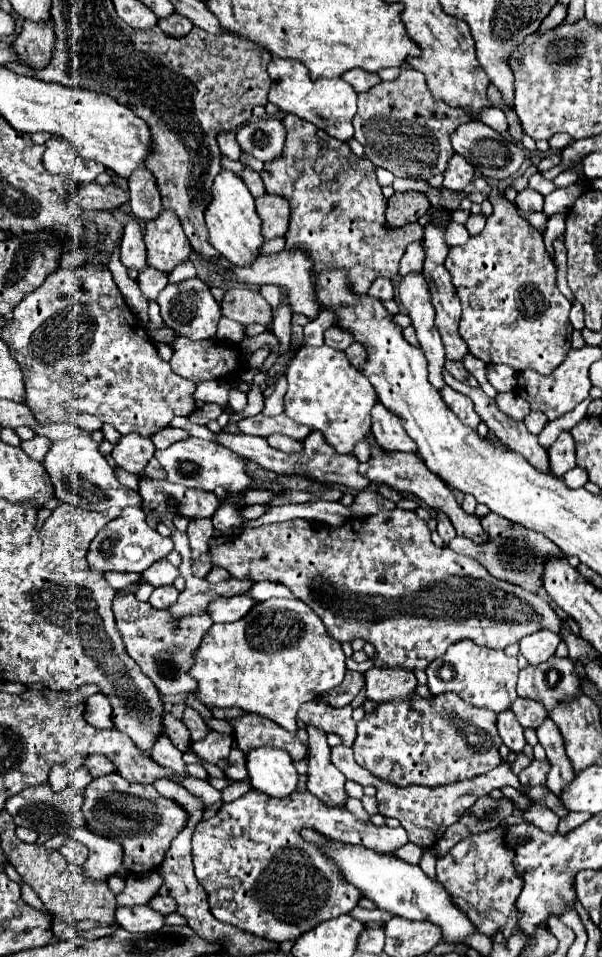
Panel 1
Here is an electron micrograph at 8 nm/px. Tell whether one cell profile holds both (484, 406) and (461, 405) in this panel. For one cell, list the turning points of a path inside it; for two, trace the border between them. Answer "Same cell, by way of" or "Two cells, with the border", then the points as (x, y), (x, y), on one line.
Two cells, with the border (446, 385), (468, 396), (473, 401), (475, 412), (481, 417), (482, 421)

